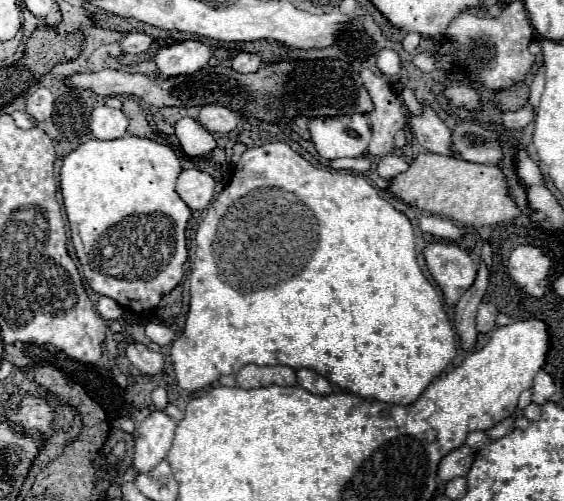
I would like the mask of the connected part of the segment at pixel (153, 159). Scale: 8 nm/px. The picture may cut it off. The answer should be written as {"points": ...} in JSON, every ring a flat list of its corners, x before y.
{"points":[[126,135,122,139,112,139,112,141,92,139,92,141,86,141,84,145,80,145,76,151,72,151,68,157,64,157,64,165,62,165,62,171,60,171,60,189,62,189,62,197,64,197,68,223,70,223,72,243,74,243,74,249,76,249,80,263,82,263,82,273,88,279,92,291,96,291,98,295,106,295,106,297,114,299,118,305,122,305,126,311,130,311,134,315,146,315,146,313,154,311,160,305,162,297,168,295,184,277,184,263,188,259,186,229,188,219,192,217,192,211,188,209,188,205,180,199,180,195,174,189,180,173,182,173,180,161,178,161,178,157,176,157,176,153,172,151,170,145,156,143,152,139,140,139,140,137,134,137,134,135]]}

